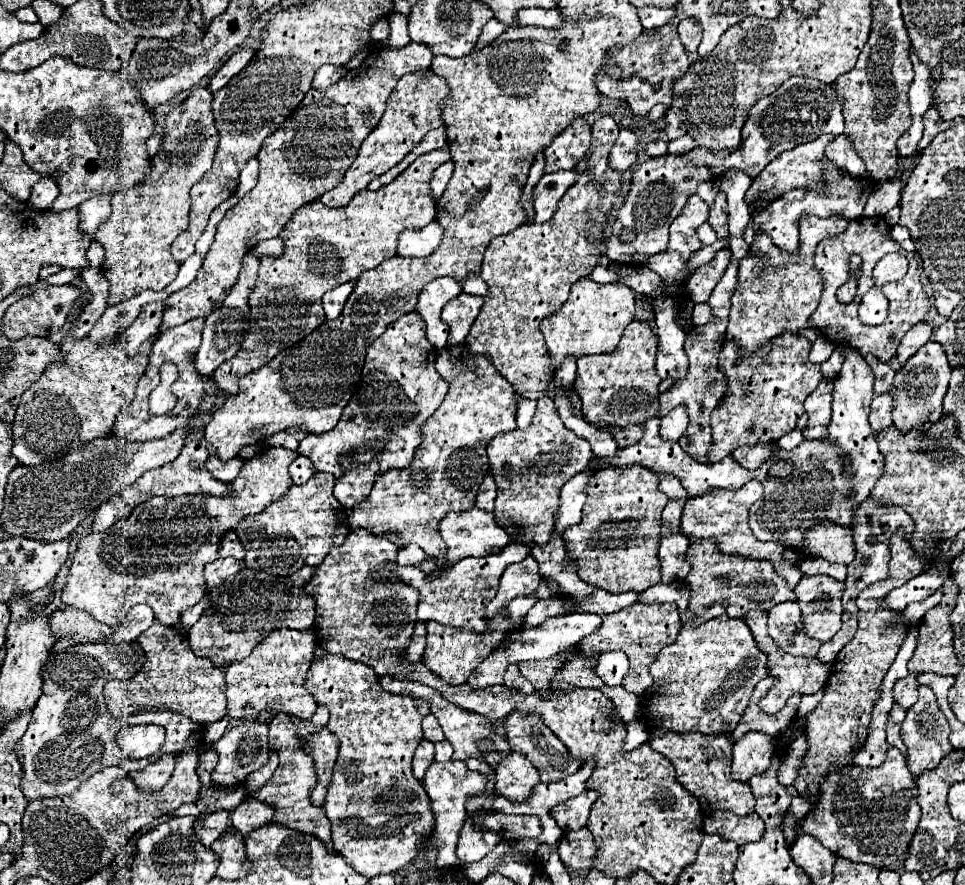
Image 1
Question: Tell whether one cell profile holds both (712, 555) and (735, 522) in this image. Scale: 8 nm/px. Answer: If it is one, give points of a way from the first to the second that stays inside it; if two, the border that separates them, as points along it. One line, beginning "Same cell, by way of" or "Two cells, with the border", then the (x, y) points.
Two cells, with the border (691, 543), (696, 542), (696, 540), (714, 537), (718, 543), (718, 548), (726, 554), (769, 560), (773, 564)

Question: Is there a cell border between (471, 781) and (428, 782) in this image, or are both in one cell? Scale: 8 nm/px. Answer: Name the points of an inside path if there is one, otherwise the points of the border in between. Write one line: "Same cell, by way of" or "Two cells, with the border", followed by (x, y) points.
Same cell, by way of (458, 790)

